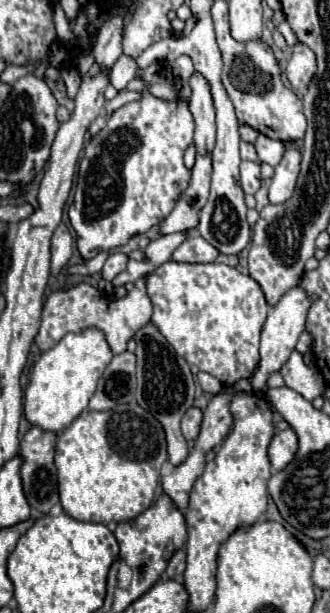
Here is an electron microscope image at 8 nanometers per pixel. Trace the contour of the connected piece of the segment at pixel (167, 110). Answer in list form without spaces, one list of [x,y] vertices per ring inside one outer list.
[[[142,92],[142,100],[122,106],[108,118],[108,124],[84,148],[74,204],[68,210],[70,224],[78,234],[78,250],[84,260],[126,244],[128,238],[148,232],[152,226],[158,226],[168,212],[172,212],[190,180],[190,170],[184,166],[182,156],[192,142],[192,128],[192,114],[184,100],[164,102],[148,92]]]

